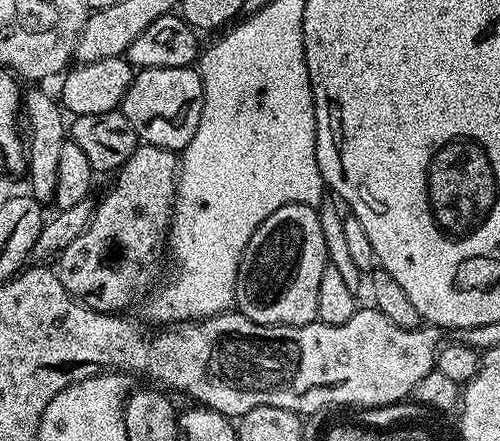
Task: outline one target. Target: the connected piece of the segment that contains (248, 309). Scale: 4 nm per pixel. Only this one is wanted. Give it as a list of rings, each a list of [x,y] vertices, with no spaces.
[[[310,205],[277,207],[265,223],[253,231],[253,239],[243,252],[235,284],[235,305],[253,323],[262,325],[307,325],[317,318],[317,291],[321,288],[321,275],[328,267],[325,235],[321,231],[318,212]]]

